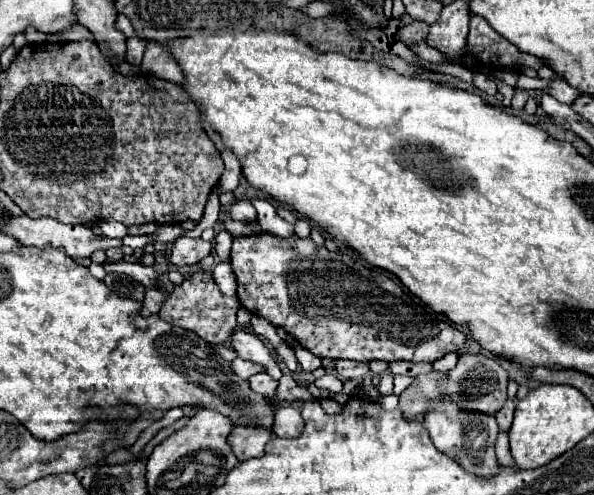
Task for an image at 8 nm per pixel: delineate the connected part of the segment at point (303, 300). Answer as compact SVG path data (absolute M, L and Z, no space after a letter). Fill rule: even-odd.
M251 234L233 238L231 266L237 276L237 298L243 308L255 316L263 316L273 326L281 326L297 342L319 358L349 358L359 362L371 360L409 360L435 362L449 352L459 352L467 338L461 330L443 320L423 316L421 304L401 284L385 274L361 264L347 252L329 252L325 246L315 246L311 238L277 238L269 234Z

